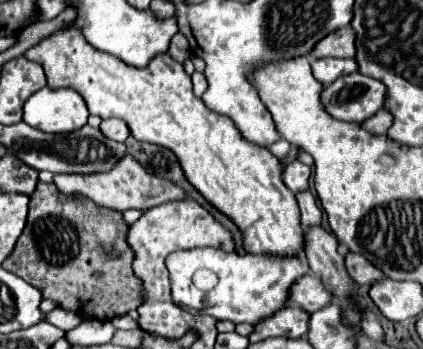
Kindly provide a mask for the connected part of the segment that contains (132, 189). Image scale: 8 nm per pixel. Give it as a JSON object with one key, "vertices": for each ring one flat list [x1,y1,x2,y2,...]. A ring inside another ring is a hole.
{"vertices":[[124,156,106,174,86,174,86,176,82,176,82,174,56,174,54,184,64,194,82,194,82,196,94,200,98,206,106,206,106,208,120,210,120,212,124,212,128,208,148,210,148,208,154,208,154,206,160,206,160,204,166,204,172,200,186,198,186,192,180,186,172,184,170,180,154,176,132,156]]}

